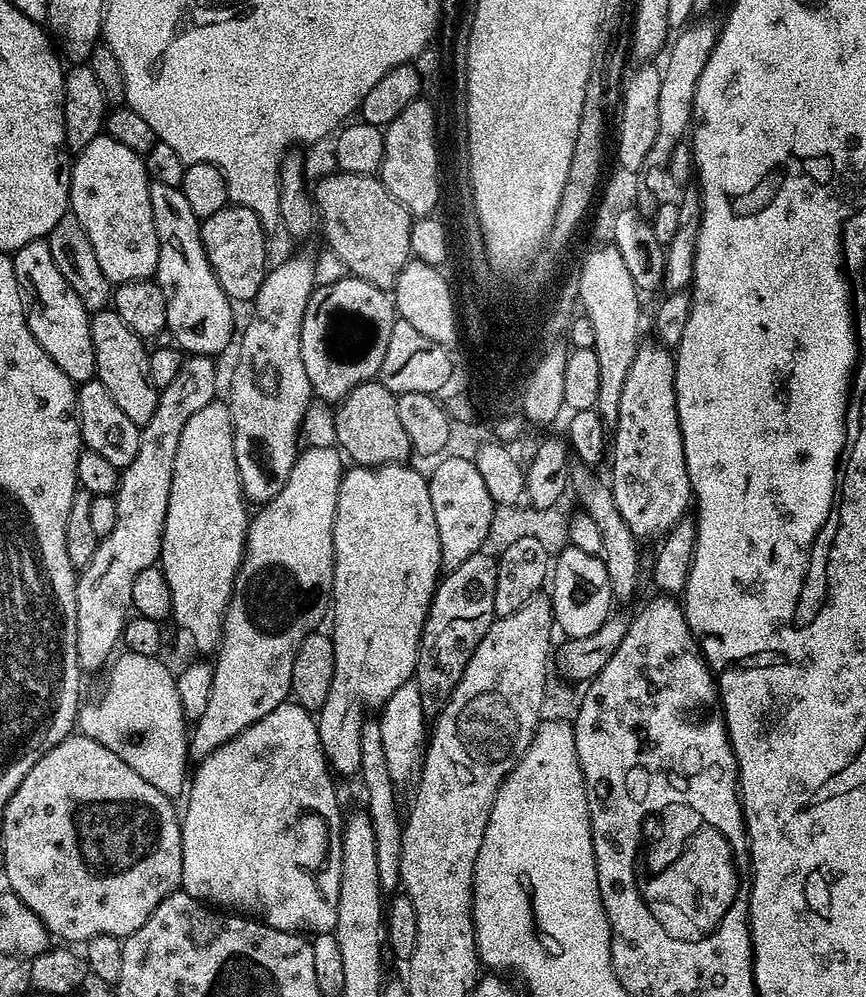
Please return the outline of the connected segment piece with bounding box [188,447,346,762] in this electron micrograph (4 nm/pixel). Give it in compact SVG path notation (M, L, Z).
M335 447L332 448L308 448L297 455L294 466L290 470L290 478L286 478L286 486L274 494L267 504L259 509L260 512L251 517L248 521L248 543L244 553L244 560L240 563L240 568L236 571L236 577L232 583L232 593L230 602L224 611L224 627L220 629L220 642L218 651L214 659L214 686L210 686L210 703L206 705L206 711L202 718L191 725L188 738L188 754L193 761L199 762L205 756L210 755L218 746L222 746L242 730L246 730L258 718L270 714L270 710L277 708L279 704L285 703L289 699L292 691L292 671L294 670L294 654L296 647L310 633L317 631L321 627L320 619L325 619L326 613L330 608L330 593L332 591L332 571L334 570L334 542L332 541L332 527L334 526L334 514L336 513L336 503L338 502L338 490L340 489L340 480L346 471L346 460Z

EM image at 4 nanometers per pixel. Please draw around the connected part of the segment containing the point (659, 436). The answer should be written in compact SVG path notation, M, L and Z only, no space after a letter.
M659 342L641 343L634 354L634 362L630 362L630 372L626 374L626 382L622 385L622 402L618 402L618 418L614 425L616 437L610 440L610 460L612 456L612 476L610 475L610 487L614 494L614 502L618 506L618 514L622 514L622 518L626 518L626 526L630 526L630 530L635 534L637 541L644 540L655 541L657 538L663 538L668 531L671 530L685 517L687 508L690 508L690 501L693 499L692 487L690 486L690 478L686 470L686 454L682 450L682 430L678 422L678 406L676 405L676 357L669 349L665 348Z

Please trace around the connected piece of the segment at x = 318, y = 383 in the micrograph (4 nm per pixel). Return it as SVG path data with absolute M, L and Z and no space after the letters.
M347 274L341 277L340 280L330 283L330 285L317 287L315 291L313 291L312 297L308 299L306 314L302 318L302 326L300 327L300 353L302 354L302 366L306 366L306 378L310 378L310 386L312 387L313 393L315 393L319 399L321 396L324 400L339 402L350 394L350 390L354 390L354 386L358 386L362 382L379 377L382 358L386 358L386 345L390 342L390 330L394 330L397 319L398 313L393 297L389 295L385 289L374 286L362 278Z

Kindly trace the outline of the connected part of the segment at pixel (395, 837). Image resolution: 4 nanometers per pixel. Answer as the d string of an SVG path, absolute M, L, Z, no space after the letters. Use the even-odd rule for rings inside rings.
M366 718L361 730L361 763L358 773L366 788L366 811L374 828L375 849L378 859L378 878L380 891L386 896L393 895L400 885L401 874L401 817L396 812L396 782L390 778L386 754L383 753L382 732L379 719Z

